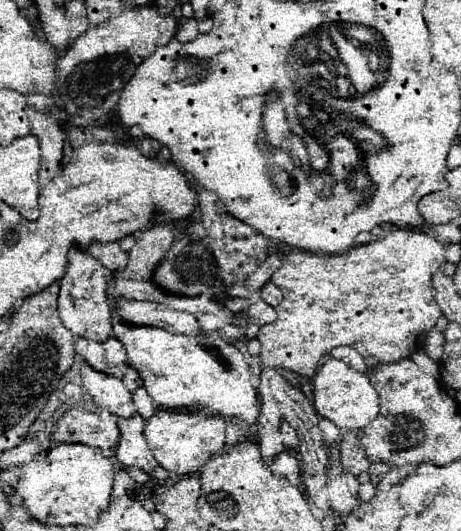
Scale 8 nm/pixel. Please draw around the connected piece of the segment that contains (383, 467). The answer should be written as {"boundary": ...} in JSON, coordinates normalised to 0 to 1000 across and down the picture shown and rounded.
{"boundary":[[[809,870],[805,878],[800,878],[800,885],[796,885],[796,893],[800,893],[800,908],[809,911],[809,915],[822,915],[822,908],[826,908],[826,900],[831,900],[831,893],[844,885],[844,878],[835,874],[835,870]]]}

